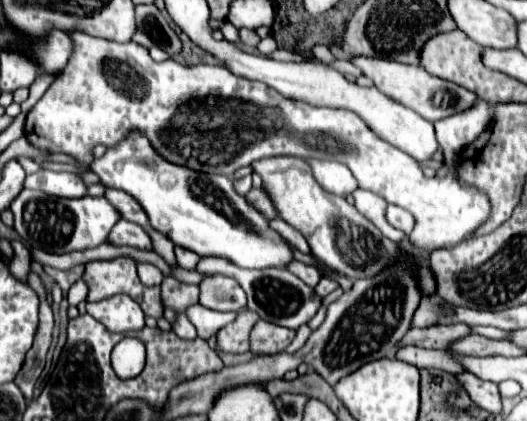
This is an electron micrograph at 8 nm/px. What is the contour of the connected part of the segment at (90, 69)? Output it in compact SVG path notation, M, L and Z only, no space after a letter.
M70 32L70 36L74 40L72 58L68 60L62 74L54 80L54 84L26 116L24 134L28 142L38 150L46 150L52 154L64 152L72 156L78 164L88 168L94 160L92 150L96 144L112 148L120 140L126 140L128 132L138 130L148 136L152 148L156 148L156 152L160 152L164 160L192 168L196 172L222 174L228 178L232 178L238 168L250 166L252 162L268 156L286 154L298 158L336 160L352 170L362 190L370 190L382 196L388 204L396 204L416 218L416 226L410 234L410 240L416 248L428 254L436 248L456 246L478 226L482 226L490 216L488 198L478 188L460 184L456 162L450 164L450 174L446 178L426 178L412 156L378 138L360 120L360 116L350 110L318 108L300 100L290 100L262 82L252 82L248 78L232 74L220 64L182 66L172 58L164 62L154 62L148 50L134 42L118 44L82 32Z

